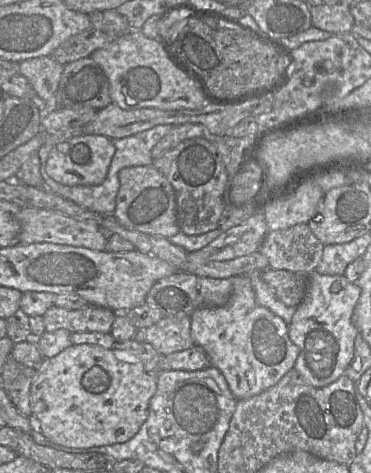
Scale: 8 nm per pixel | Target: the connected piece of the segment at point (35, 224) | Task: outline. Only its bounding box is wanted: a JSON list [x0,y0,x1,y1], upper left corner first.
[18,208,107,251]

